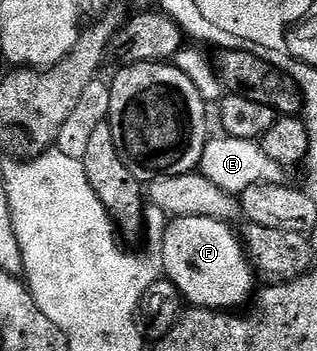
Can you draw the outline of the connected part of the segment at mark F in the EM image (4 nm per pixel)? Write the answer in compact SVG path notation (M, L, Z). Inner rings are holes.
M179 217L169 221L169 230L165 233L165 242L161 245L161 261L165 264L165 273L174 290L190 301L190 306L214 311L233 311L236 305L244 306L250 300L253 289L254 270L243 250L236 232L232 233L224 220L207 217Z

